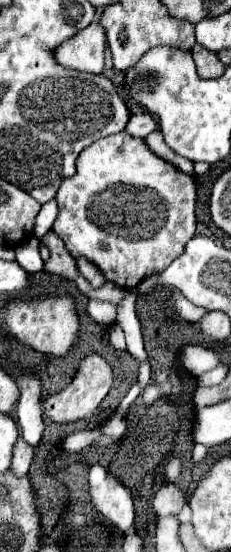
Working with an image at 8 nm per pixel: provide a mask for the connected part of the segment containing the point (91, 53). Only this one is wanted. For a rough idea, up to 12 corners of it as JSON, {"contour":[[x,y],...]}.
{"contour":[[96,16],[58,46],[56,60],[102,74],[106,30]]}

